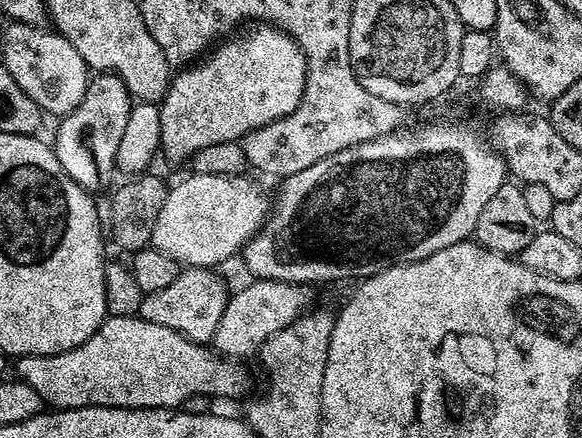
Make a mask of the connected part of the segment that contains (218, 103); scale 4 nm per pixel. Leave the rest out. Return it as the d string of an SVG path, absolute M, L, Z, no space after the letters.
M252 22L241 27L231 38L217 43L203 58L197 59L191 66L181 67L171 77L164 98L159 102L162 156L176 164L183 160L185 163L191 161L198 150L206 150L206 146L231 140L243 141L247 132L294 114L302 102L307 73L306 58L293 36L286 35L273 24Z

